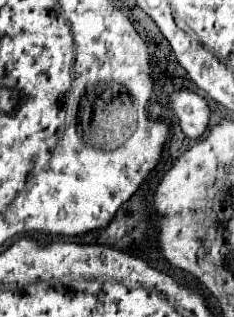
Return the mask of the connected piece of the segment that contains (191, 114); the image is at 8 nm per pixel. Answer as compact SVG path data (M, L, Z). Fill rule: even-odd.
M177 91L171 95L171 103L165 107L179 119L181 131L189 139L199 139L207 131L211 111L201 95L191 91Z

